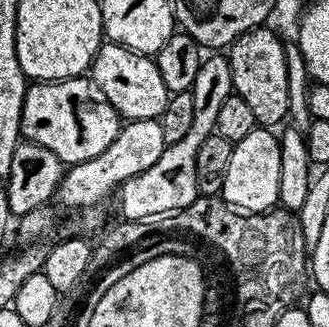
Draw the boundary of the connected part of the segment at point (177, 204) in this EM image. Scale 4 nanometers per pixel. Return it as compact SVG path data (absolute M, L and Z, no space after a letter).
M221 53L210 55L213 55L210 59L209 56L202 58L201 68L193 82L195 113L191 120L191 130L183 136L183 141L168 144L163 157L159 157L159 161L155 161L151 169L143 169L143 173L131 177L116 192L115 200L117 199L118 205L121 206L122 220L171 215L174 211L191 205L191 201L199 197L195 185L195 157L199 153L199 145L203 145L203 141L207 141L207 137L214 134L213 126L215 117L219 117L219 105L223 105L223 101L227 101L227 97L234 94L228 58Z

